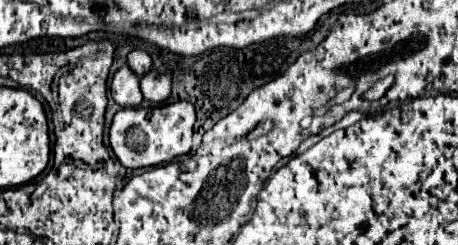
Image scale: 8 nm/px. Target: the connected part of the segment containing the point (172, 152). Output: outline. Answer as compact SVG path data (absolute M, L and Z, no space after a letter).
M189 101L165 103L159 107L121 109L109 127L109 143L117 159L127 169L141 169L167 163L191 151L191 135L195 125L195 107Z

